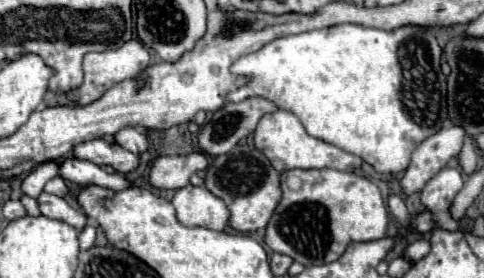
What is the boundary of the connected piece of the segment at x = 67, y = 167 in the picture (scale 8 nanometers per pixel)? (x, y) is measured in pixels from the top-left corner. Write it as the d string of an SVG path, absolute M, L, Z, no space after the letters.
M68 158L60 164L60 176L64 180L70 180L70 182L76 182L80 186L90 186L90 184L96 184L96 186L102 186L102 188L110 188L114 192L118 190L126 190L130 186L134 186L124 174L110 174L106 170L102 170L100 166L88 162L88 160L78 160L78 158Z

